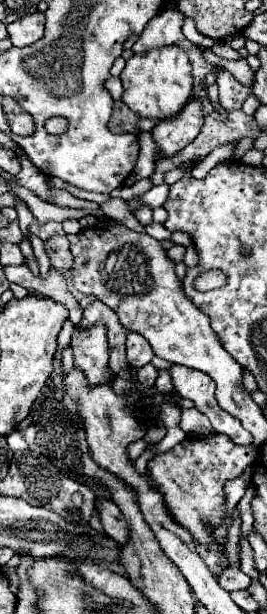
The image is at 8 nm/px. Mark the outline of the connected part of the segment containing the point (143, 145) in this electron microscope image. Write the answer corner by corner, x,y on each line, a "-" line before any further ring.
140,133
138,135
138,143
140,143
140,157
138,157
138,163
136,163
136,169
132,171
132,175
124,181
126,187
134,185
136,181
140,179
146,179
152,175
154,167
156,167
156,143
152,141
150,133

